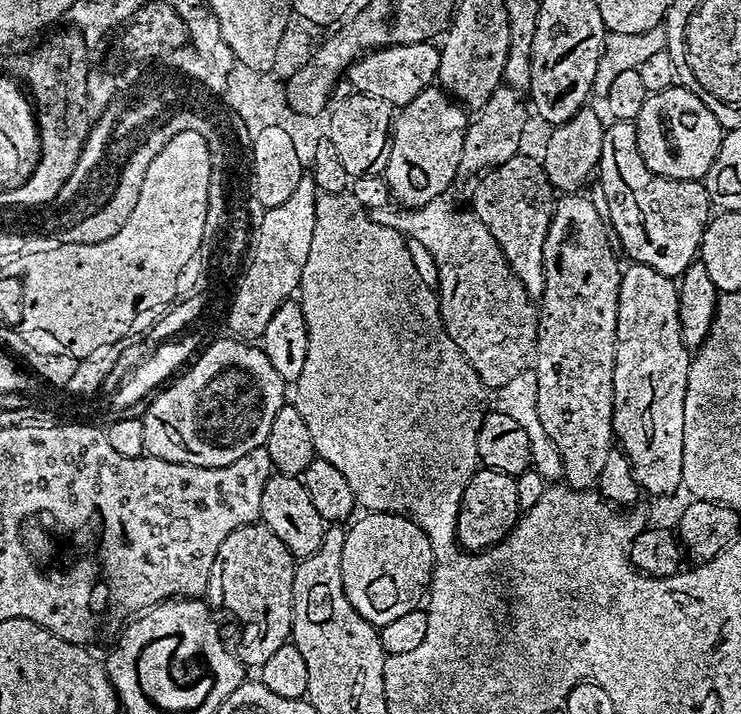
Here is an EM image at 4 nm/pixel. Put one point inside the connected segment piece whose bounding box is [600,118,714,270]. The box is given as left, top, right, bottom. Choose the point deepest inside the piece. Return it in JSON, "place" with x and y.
{"place":[663,216]}

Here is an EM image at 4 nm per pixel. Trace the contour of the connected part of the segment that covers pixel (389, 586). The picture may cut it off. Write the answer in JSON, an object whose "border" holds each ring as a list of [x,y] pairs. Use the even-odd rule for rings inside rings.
{"border":[[[364,514],[343,536],[340,585],[348,605],[368,625],[383,626],[394,622],[398,614],[406,614],[406,610],[417,607],[425,599],[428,581],[432,578],[432,552],[415,525],[395,515]]]}

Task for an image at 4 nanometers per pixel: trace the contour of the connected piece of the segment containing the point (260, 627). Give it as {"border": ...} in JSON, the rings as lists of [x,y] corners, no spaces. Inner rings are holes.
{"border":[[[262,526],[243,528],[232,532],[220,543],[216,552],[216,559],[206,574],[204,594],[202,597],[210,608],[216,608],[220,620],[224,623],[224,644],[222,640],[222,655],[235,669],[258,670],[262,662],[282,642],[286,642],[292,635],[292,573],[294,571],[294,557]]]}

